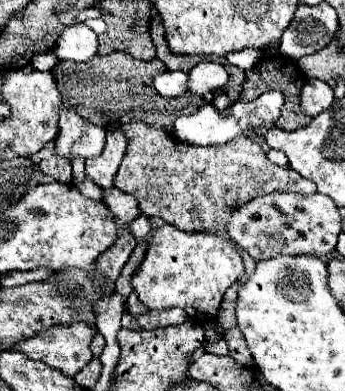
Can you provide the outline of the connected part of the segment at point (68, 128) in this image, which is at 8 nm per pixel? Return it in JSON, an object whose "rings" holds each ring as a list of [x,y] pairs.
{"rings":[[[66,103],[60,105],[60,133],[56,139],[56,153],[68,159],[98,157],[106,143],[104,127],[88,123]]]}

